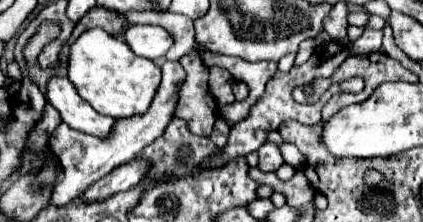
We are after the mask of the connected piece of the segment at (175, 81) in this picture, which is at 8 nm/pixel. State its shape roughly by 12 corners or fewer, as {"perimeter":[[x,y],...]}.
{"perimeter":[[165,61],[149,111],[109,139],[61,123],[49,139],[63,165],[51,205],[137,157],[175,117],[185,71]]}

